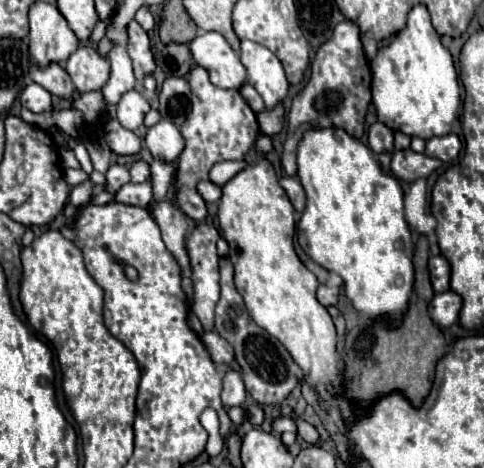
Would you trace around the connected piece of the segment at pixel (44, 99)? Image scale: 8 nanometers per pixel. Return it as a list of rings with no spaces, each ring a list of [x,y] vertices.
[[[31,82],[23,88],[23,92],[19,94],[19,100],[31,112],[45,112],[51,108],[51,94],[35,82]]]

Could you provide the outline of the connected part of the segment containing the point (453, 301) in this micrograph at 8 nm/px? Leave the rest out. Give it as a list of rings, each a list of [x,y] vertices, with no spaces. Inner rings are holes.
[[[453,290],[439,292],[429,302],[429,314],[431,314],[431,318],[433,318],[435,324],[439,324],[439,326],[451,326],[459,318],[461,304],[463,304],[461,296],[455,294]]]

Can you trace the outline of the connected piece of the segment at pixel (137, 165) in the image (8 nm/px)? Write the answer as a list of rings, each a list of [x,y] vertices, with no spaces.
[[[145,160],[133,162],[131,168],[129,168],[129,172],[131,172],[131,182],[145,182],[145,180],[149,180],[149,176],[151,176],[149,164],[147,164]]]

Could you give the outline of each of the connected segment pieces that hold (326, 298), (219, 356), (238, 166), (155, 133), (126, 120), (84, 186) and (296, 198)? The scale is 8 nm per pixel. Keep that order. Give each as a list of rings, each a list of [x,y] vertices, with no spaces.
[[[319,286],[317,290],[317,300],[323,304],[323,306],[331,306],[331,304],[337,304],[337,298],[339,298],[339,288],[331,288],[331,286]]]
[[[205,332],[203,334],[203,344],[211,356],[213,362],[219,362],[219,364],[231,364],[235,360],[233,356],[233,346],[225,340],[225,338],[219,338],[219,334],[215,332]]]
[[[235,160],[235,162],[219,162],[211,168],[209,180],[211,182],[229,182],[237,172],[241,172],[247,166],[245,160]]]
[[[161,120],[147,130],[145,144],[155,158],[171,162],[171,160],[177,160],[177,156],[181,154],[185,140],[183,140],[181,132],[175,128],[175,124]]]
[[[129,90],[127,94],[123,94],[123,98],[119,100],[117,106],[117,120],[129,128],[135,130],[143,124],[145,114],[149,112],[149,102],[143,98],[143,94],[139,94],[137,90]]]
[[[85,180],[85,182],[81,182],[81,184],[71,188],[69,202],[75,208],[79,208],[79,206],[83,206],[83,204],[87,204],[91,200],[91,194],[93,194],[93,184],[91,184],[91,180]]]
[[[285,176],[285,178],[281,178],[281,186],[287,192],[287,196],[289,196],[291,204],[295,206],[295,210],[303,212],[303,208],[305,208],[305,190],[303,190],[301,182],[297,178]]]

